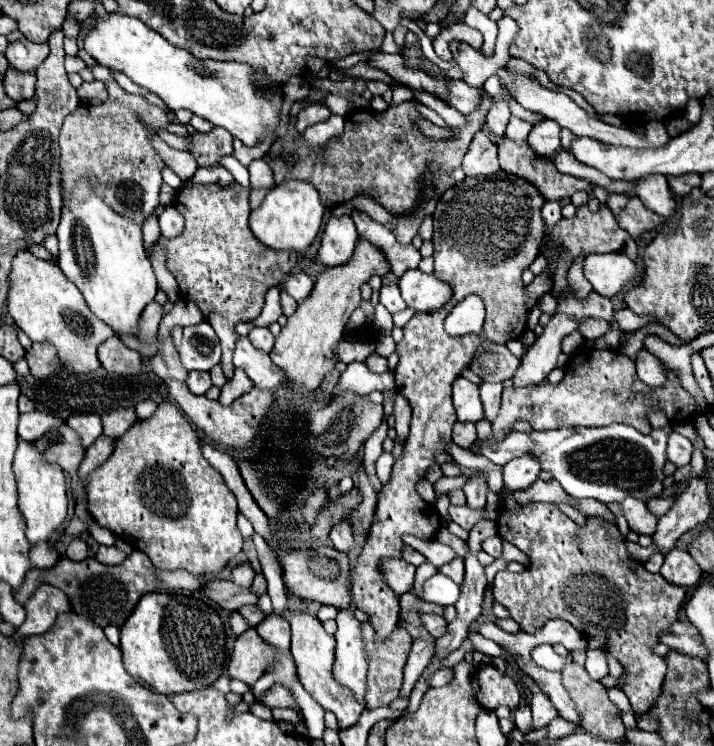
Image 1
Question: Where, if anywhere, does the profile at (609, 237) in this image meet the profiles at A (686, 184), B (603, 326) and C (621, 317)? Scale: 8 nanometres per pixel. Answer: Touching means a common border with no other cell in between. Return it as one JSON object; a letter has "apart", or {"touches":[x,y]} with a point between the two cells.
{"A":"apart","B":"apart","C":"apart"}

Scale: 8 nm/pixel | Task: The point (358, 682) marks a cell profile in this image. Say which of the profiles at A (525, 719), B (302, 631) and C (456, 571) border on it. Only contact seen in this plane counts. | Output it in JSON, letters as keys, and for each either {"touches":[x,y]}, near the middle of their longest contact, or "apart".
{"A":"apart","B":{"touches":[335,679]},"C":"apart"}

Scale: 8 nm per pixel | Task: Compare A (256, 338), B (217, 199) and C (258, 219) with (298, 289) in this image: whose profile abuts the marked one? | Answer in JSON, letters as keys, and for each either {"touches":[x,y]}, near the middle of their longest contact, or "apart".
{"A":"apart","B":{"touches":[285,276]},"C":"apart"}

